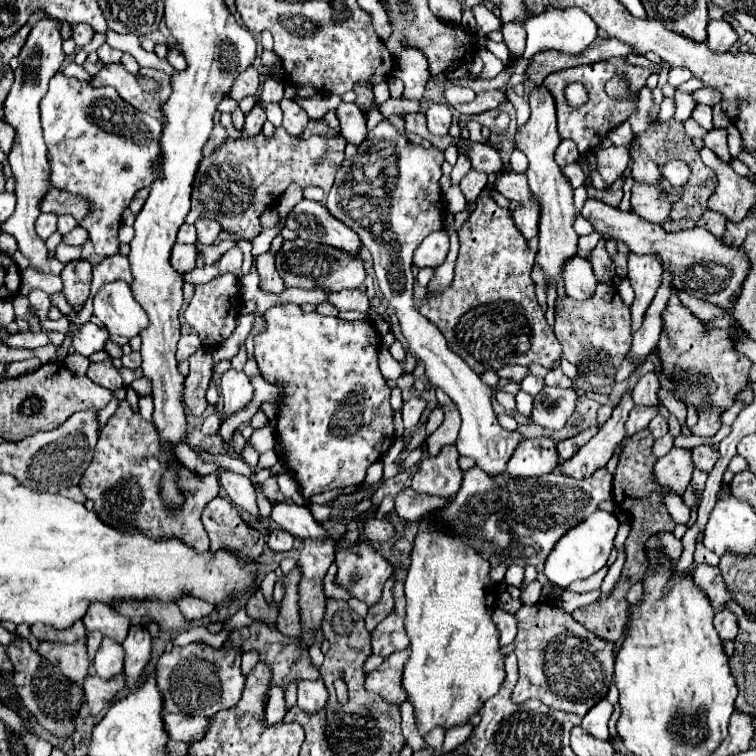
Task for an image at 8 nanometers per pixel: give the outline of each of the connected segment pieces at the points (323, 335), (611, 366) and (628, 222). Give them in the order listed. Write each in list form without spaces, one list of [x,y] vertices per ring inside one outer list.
[[[282,304],[282,306],[274,306],[264,314],[266,320],[266,328],[254,336],[254,356],[256,362],[260,366],[262,376],[268,382],[276,382],[280,386],[284,386],[286,396],[278,408],[278,426],[276,426],[276,438],[280,444],[284,444],[284,460],[290,468],[290,474],[296,478],[296,482],[300,484],[304,496],[312,496],[312,494],[320,494],[326,490],[334,490],[334,488],[344,488],[344,486],[354,486],[354,484],[362,484],[366,478],[366,470],[370,464],[374,464],[376,460],[380,460],[388,448],[390,442],[394,440],[394,422],[392,422],[392,406],[390,406],[390,388],[384,380],[384,376],[378,370],[378,348],[382,344],[382,338],[378,336],[378,332],[374,330],[374,326],[366,320],[356,320],[356,322],[348,322],[342,320],[338,316],[322,316],[316,310],[314,312],[304,312],[298,304]]]
[[[596,284],[594,294],[588,300],[574,300],[562,296],[556,300],[554,310],[554,334],[562,344],[562,356],[576,364],[578,374],[584,376],[594,388],[614,384],[616,370],[620,368],[628,348],[632,344],[630,332],[630,306],[626,306],[612,284]]]
[[[590,198],[586,200],[581,215],[594,226],[598,234],[602,236],[606,234],[622,240],[634,254],[648,254],[648,252],[660,254],[664,266],[672,268],[672,272],[676,274],[674,286],[678,290],[692,292],[692,296],[708,300],[724,310],[734,308],[740,296],[740,288],[750,272],[750,258],[740,246],[724,244],[706,228],[690,228],[690,230],[668,234],[662,230],[662,226],[646,222],[636,212],[622,212],[610,204],[604,204],[600,200],[590,200]]]

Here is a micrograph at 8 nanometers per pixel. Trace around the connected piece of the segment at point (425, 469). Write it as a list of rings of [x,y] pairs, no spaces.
[[[444,446],[438,456],[422,458],[416,474],[412,476],[412,490],[428,496],[454,496],[462,486],[458,456],[460,454],[454,446]]]

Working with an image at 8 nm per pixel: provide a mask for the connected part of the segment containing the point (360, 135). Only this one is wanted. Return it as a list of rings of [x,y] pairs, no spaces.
[[[342,102],[336,110],[336,116],[338,116],[340,128],[342,128],[340,134],[346,138],[346,142],[350,142],[354,146],[360,146],[368,136],[368,128],[366,128],[364,116],[358,110],[358,106]]]

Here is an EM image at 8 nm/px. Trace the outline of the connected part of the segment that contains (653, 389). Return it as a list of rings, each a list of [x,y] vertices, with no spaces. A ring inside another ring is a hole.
[[[648,372],[644,374],[638,384],[632,390],[632,398],[636,404],[644,404],[644,406],[656,406],[658,400],[658,390],[660,390],[660,380],[656,376],[656,372]]]

